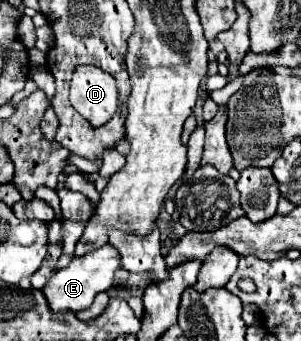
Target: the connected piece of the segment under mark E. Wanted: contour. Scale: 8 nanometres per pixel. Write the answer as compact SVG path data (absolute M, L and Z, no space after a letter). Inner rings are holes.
M106 244L102 248L98 248L96 252L90 252L82 258L72 258L72 262L62 268L56 270L54 276L48 280L48 284L42 288L44 298L48 298L48 306L60 314L60 312L80 312L90 308L92 300L96 294L106 292L112 286L112 278L116 268L120 266L120 254L112 244Z

